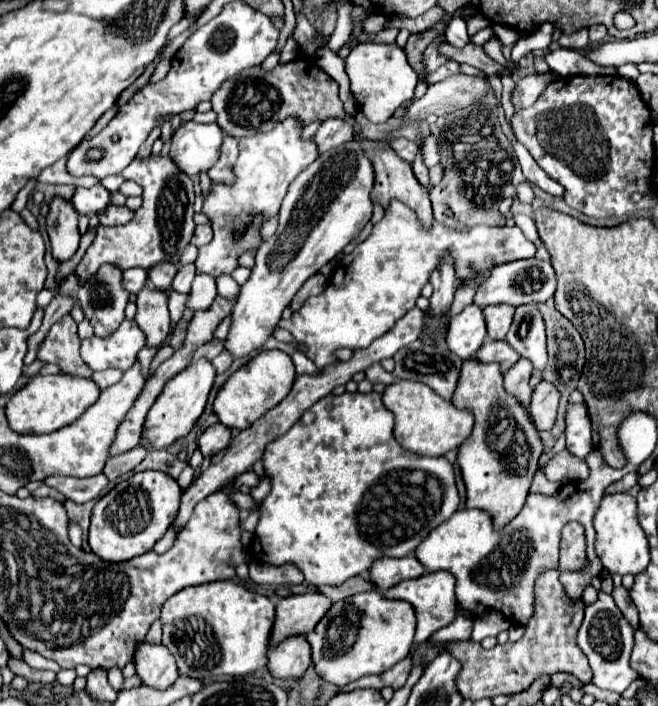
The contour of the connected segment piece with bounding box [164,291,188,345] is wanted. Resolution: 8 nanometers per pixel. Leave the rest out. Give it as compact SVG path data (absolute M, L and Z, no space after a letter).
M176 291L169 292L168 308L171 317L171 323L170 323L170 331L168 333L168 337L164 345L169 344L170 342L172 333L174 331L174 327L176 327L176 323L180 320L185 310L184 300L187 300L187 298L188 295L184 295Z

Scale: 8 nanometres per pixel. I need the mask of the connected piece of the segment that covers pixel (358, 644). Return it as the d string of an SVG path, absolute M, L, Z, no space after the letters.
M360 593L330 607L324 619L306 635L312 647L316 673L338 687L344 687L364 675L384 673L404 659L414 643L416 615L406 601L388 601L380 593Z

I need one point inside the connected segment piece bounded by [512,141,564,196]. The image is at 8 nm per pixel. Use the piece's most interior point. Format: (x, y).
(531, 171)

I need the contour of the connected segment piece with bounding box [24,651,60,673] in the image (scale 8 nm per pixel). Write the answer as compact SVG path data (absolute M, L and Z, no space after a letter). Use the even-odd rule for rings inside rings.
M24 651L24 661L26 661L30 667L34 667L34 669L50 669L50 671L54 671L54 673L60 671L58 663L48 661L48 659L44 659L42 655L32 653L32 651Z

